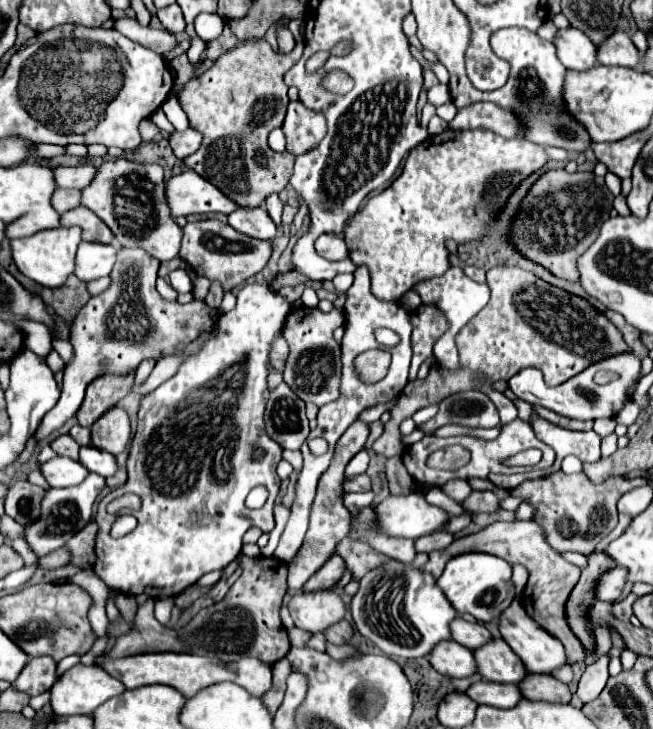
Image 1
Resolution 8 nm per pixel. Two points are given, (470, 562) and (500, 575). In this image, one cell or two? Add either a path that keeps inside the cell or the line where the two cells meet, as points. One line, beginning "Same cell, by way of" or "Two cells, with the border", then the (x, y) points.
Same cell, by way of (482, 565)

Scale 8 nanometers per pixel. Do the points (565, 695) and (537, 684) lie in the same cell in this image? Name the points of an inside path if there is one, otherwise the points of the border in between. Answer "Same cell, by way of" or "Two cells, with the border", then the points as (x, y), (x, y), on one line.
Same cell, by way of (551, 691)

